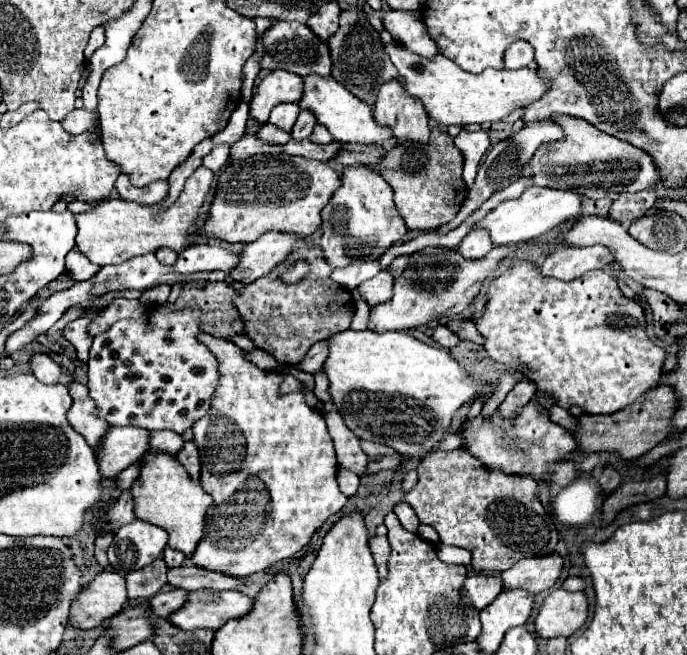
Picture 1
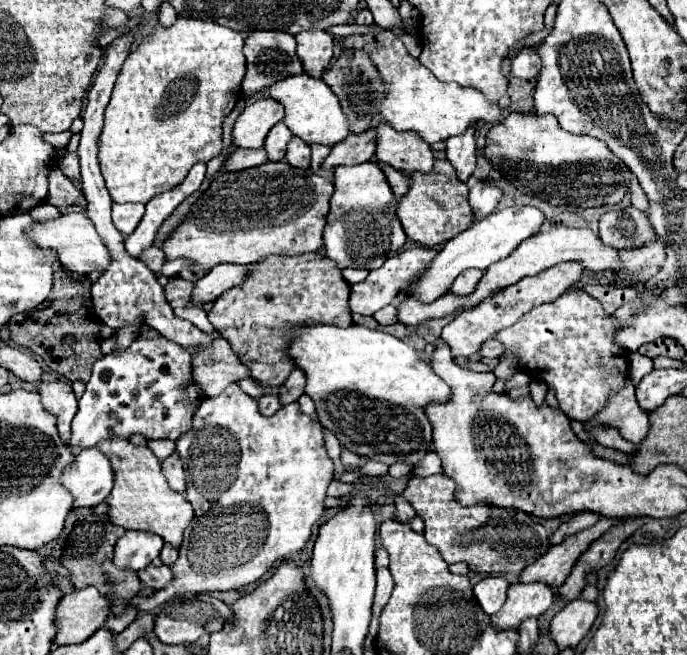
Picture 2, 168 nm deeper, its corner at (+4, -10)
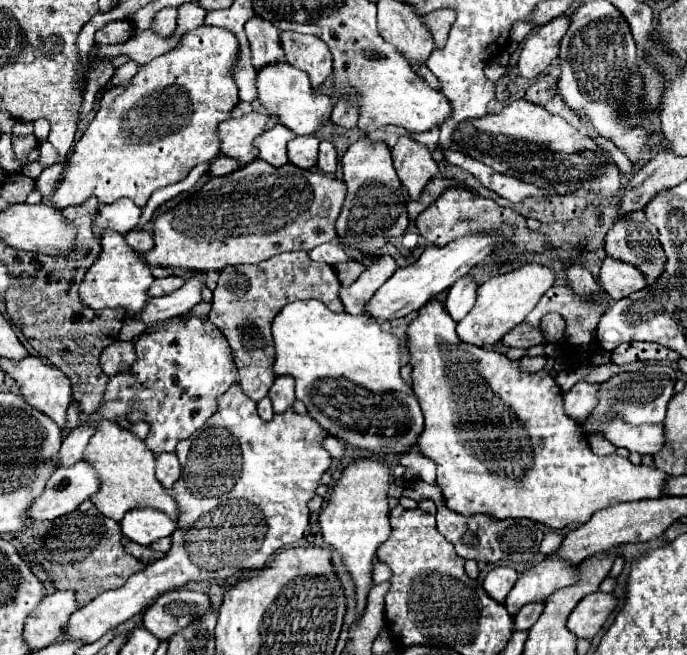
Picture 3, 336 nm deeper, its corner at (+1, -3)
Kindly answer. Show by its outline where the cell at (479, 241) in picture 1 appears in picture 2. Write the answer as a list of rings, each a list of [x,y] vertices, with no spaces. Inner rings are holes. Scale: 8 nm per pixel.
[[[472,268],[472,270],[468,270],[468,272],[462,272],[462,274],[454,280],[450,292],[452,292],[454,296],[470,296],[470,294],[476,290],[480,278],[482,278],[482,272],[480,272],[480,270],[474,270],[474,268]]]

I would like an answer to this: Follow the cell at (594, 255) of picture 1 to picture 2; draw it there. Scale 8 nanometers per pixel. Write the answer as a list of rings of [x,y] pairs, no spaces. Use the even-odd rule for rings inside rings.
[[[564,262],[564,264],[556,264],[548,270],[542,270],[536,276],[528,276],[528,278],[492,294],[490,298],[482,300],[480,304],[468,306],[466,310],[462,310],[450,324],[444,326],[440,338],[444,342],[448,342],[452,356],[468,358],[468,356],[476,354],[486,340],[492,340],[500,330],[512,326],[522,314],[530,312],[532,308],[536,308],[544,302],[554,302],[558,296],[562,296],[566,290],[570,290],[580,280],[582,270],[584,270],[584,266],[578,262]]]

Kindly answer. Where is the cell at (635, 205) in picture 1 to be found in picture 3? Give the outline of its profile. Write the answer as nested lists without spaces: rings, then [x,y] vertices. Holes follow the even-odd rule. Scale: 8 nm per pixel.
[[[643,211],[627,213],[627,215],[613,221],[613,225],[611,225],[611,229],[607,231],[607,237],[605,237],[605,251],[611,257],[617,257],[621,261],[627,261],[627,263],[639,267],[645,273],[649,283],[653,283],[663,273],[665,255],[663,255],[663,249],[657,241],[657,229],[655,229],[655,225],[651,225],[647,221]]]

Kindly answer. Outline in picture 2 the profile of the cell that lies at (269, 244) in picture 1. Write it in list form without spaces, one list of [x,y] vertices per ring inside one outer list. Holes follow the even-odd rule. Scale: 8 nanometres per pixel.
[[[220,264],[212,268],[208,274],[204,274],[200,280],[194,282],[194,290],[192,290],[194,306],[204,306],[214,302],[228,288],[242,284],[244,276],[248,276],[248,266]]]

